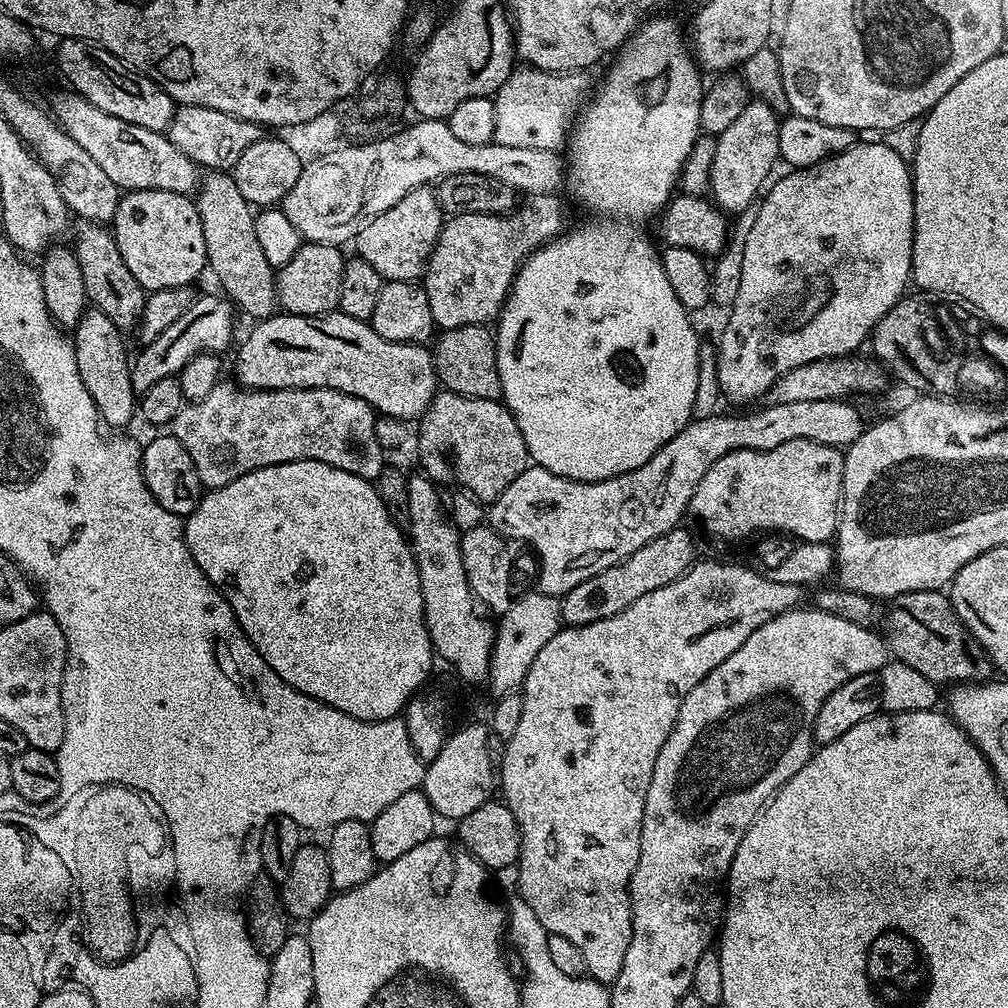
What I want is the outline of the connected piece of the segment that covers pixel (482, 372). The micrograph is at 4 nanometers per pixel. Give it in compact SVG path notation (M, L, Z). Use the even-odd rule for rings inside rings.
M467 324L445 328L435 337L430 351L436 367L436 379L447 391L483 400L501 399L502 382L498 374L496 337L485 325Z

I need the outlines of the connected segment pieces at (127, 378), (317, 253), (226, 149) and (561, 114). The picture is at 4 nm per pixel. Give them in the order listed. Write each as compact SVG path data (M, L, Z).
M93 307L82 312L74 327L74 333L78 374L86 390L90 390L90 398L96 403L96 413L112 430L124 430L132 420L132 412L134 416L138 408L138 394L132 389L130 360L129 357L124 357L125 337L120 329L114 326L114 322L106 318L106 314Z
M301 243L298 254L290 258L275 273L276 298L279 307L290 316L323 316L326 312L337 311L338 289L342 287L342 270L344 269L345 253L334 244Z
M180 104L173 111L166 135L169 142L178 146L178 150L182 150L182 154L189 156L201 169L231 170L238 162L242 150L246 150L246 146L254 146L254 142L265 139L266 132L261 125L234 118L230 114L222 114L222 110Z
M531 66L520 67L508 75L508 80L492 100L494 141L502 146L559 149L559 144L561 147L565 143L573 123L577 111L576 100L585 99L584 80L580 77L583 75L541 72L539 68Z

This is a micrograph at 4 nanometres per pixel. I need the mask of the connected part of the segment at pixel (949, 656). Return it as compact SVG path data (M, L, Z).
M943 591L902 594L891 597L889 604L892 605L886 608L882 620L882 636L887 651L895 659L901 660L906 666L914 666L918 674L926 674L926 678L930 678L930 682L937 686L983 677L980 675L984 667L989 667L990 661L983 651L975 647L968 648L970 640L964 624L956 617L951 599Z

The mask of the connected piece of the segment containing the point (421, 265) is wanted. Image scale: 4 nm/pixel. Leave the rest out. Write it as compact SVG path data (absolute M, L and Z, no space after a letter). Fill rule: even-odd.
M428 186L415 188L406 194L406 198L402 198L402 202L394 202L390 210L360 225L354 237L355 251L363 260L370 262L370 266L374 266L385 281L419 281L428 266L445 219L446 213L440 208L437 193Z

